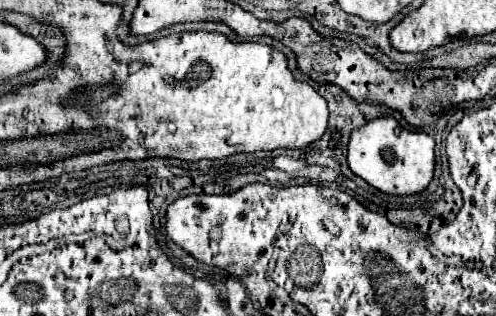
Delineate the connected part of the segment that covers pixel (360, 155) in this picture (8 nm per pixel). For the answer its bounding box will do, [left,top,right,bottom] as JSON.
[349,117,435,195]

